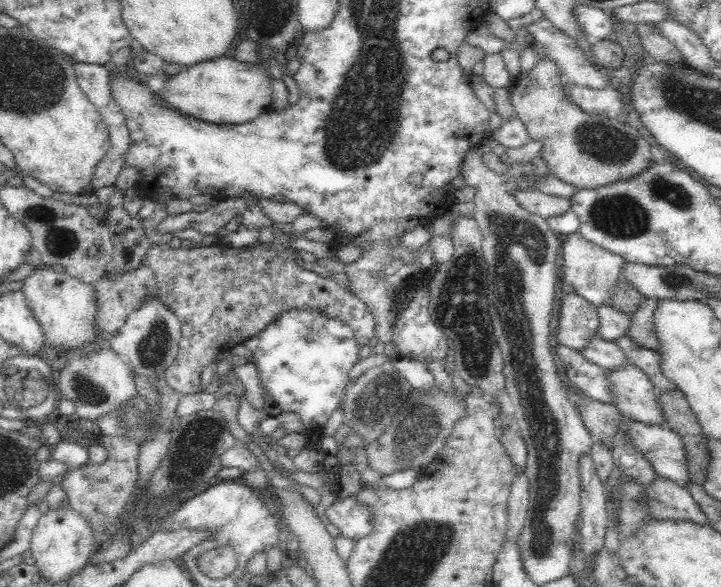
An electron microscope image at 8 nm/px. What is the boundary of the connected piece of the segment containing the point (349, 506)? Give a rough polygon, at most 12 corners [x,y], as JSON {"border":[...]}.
{"border":[[354,494],[324,510],[349,542],[374,530],[374,511]]}

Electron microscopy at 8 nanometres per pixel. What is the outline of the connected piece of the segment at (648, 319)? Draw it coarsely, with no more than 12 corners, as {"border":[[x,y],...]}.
{"border":[[644,298],[628,336],[644,348],[662,346],[655,324],[659,302]]}

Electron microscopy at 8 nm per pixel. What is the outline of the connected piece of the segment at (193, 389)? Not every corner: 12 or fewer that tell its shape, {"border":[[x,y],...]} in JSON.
{"border":[[279,241],[151,244],[91,283],[94,332],[152,298],[181,326],[164,374],[181,396],[288,308],[354,331],[370,308]]}

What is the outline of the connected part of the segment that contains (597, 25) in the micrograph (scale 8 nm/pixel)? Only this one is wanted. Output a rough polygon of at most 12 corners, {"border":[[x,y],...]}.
{"border":[[576,4],[574,13],[591,45],[611,40],[608,11]]}

